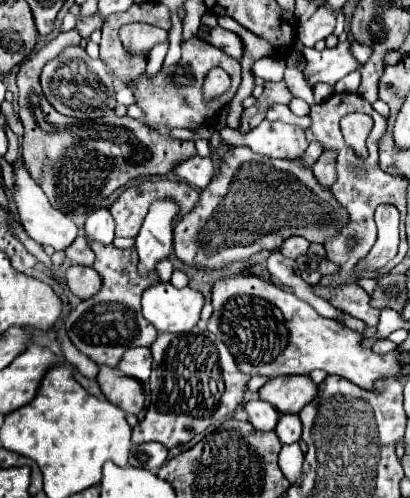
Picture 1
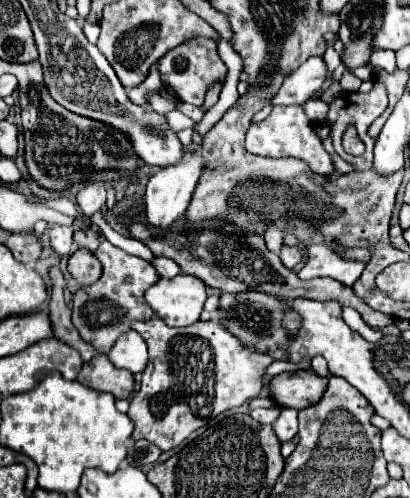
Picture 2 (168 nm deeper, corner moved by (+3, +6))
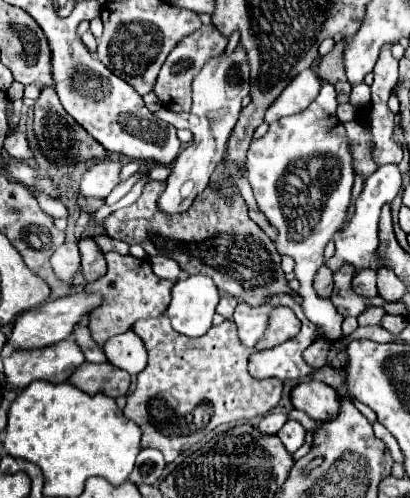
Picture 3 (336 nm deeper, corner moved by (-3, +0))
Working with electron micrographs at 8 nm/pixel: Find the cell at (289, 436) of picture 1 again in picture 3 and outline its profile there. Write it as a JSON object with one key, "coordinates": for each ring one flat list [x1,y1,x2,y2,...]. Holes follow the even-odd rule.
{"coordinates":[[288,421,280,431,278,437,282,439,284,447,288,449,288,453,294,453,296,449,300,449,304,445,304,437,306,437,306,429,298,423,298,421]]}

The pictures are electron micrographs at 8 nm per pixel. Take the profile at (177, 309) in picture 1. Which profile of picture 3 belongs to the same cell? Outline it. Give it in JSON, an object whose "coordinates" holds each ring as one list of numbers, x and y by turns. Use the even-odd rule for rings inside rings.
{"coordinates":[[188,275,178,279,172,289,172,301,166,309,172,327,188,337,202,337,212,327,220,293,206,275]]}

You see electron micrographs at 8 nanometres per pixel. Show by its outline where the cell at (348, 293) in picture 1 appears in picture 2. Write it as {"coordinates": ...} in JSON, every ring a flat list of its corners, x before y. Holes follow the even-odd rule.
{"coordinates":[[132,221,128,225,128,229,130,229,132,237,146,243,156,257,168,257,168,259,176,261,178,267,182,269,182,273,194,275,194,277,206,281,208,287,214,287,214,289,220,289,226,293,264,291,264,293,272,293,272,295,284,297,284,299,306,297,306,299,316,299,316,301,338,301,342,307,356,309,370,327,384,327,384,325,394,323,392,317,388,317,388,315,368,307,364,301,360,301,360,297,354,295,352,287,336,281,332,277,302,281,292,269,284,267,284,263,280,261,278,255,268,251,264,237,260,233,250,233,246,237,224,237,214,231,202,231,202,233,190,233,190,235,168,233,164,237,162,235,154,237,152,231,140,221]]}

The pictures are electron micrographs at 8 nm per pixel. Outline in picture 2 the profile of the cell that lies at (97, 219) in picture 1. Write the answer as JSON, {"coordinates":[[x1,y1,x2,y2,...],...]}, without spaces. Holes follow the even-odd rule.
{"coordinates":[[88,183,76,197,82,213,96,213,106,205,106,187,102,183]]}

